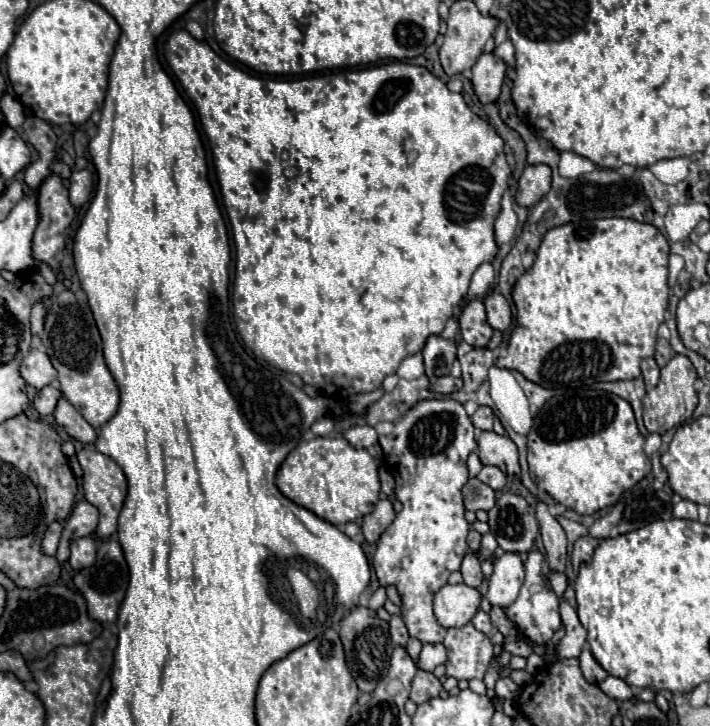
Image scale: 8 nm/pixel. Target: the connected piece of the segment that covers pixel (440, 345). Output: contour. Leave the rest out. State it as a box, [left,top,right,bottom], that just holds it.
[422,336,456,378]

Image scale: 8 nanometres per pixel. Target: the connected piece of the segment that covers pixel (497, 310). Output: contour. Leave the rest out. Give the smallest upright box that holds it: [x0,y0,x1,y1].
[484,292,512,330]

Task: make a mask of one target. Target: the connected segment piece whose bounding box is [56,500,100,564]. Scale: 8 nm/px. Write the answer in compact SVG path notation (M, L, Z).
M80 502L74 506L70 518L66 520L64 532L62 532L62 540L56 552L56 558L60 564L64 564L70 556L70 542L84 538L84 536L92 536L98 528L98 508L92 506L90 502Z

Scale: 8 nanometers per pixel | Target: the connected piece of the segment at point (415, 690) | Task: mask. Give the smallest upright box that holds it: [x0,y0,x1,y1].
[410,670,442,704]

